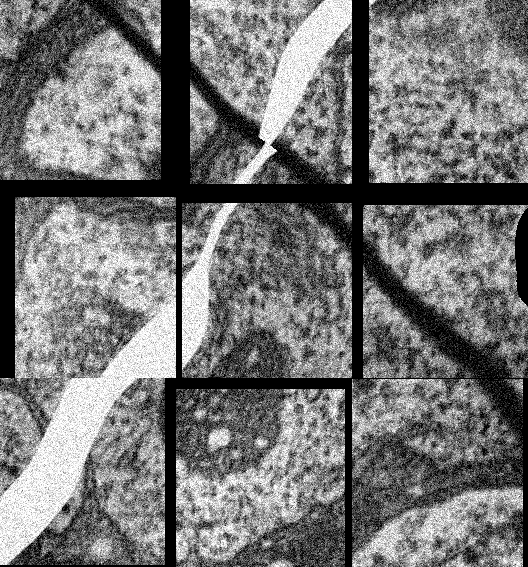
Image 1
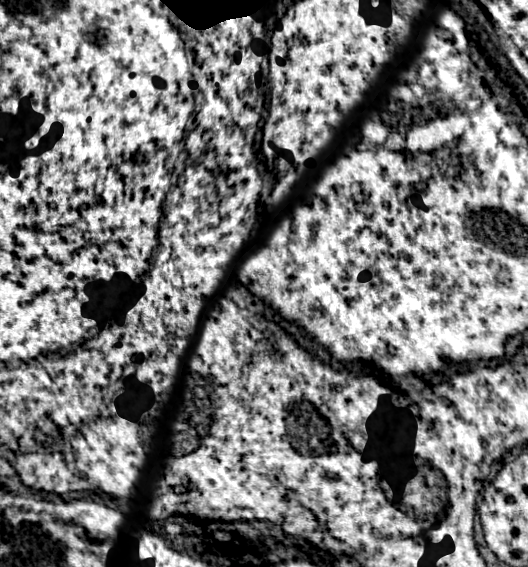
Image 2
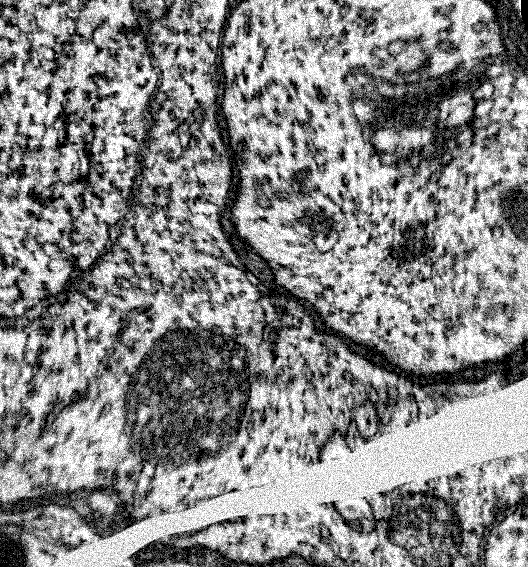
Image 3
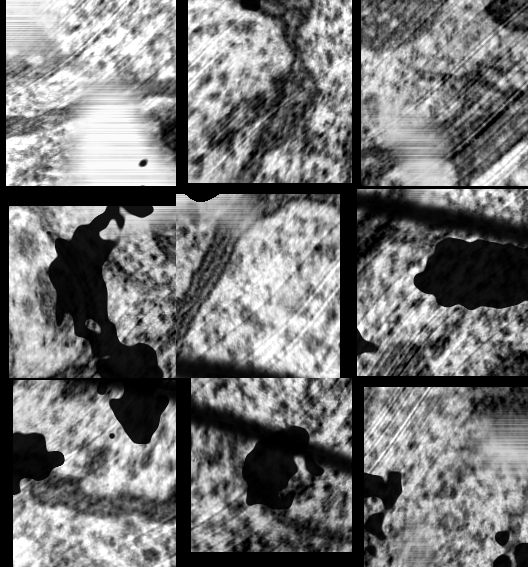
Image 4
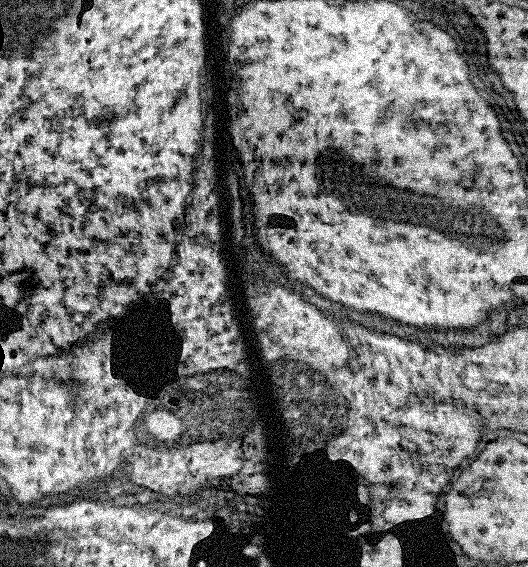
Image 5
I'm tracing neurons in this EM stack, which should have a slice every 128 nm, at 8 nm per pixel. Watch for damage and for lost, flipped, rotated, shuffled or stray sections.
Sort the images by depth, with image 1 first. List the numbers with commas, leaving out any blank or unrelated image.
1, 4, 5, 2, 3

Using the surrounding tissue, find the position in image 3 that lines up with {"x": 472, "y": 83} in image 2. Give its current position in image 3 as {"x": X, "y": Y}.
{"x": 484, "y": 66}

